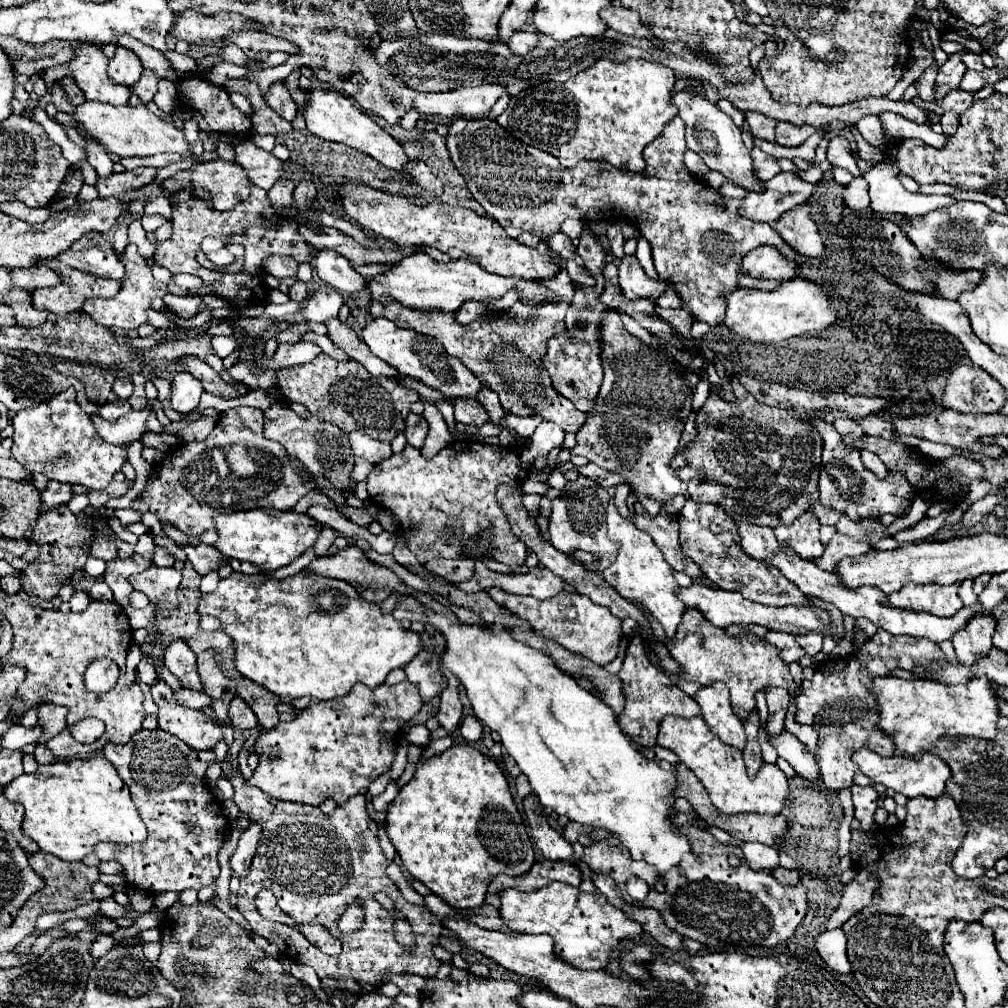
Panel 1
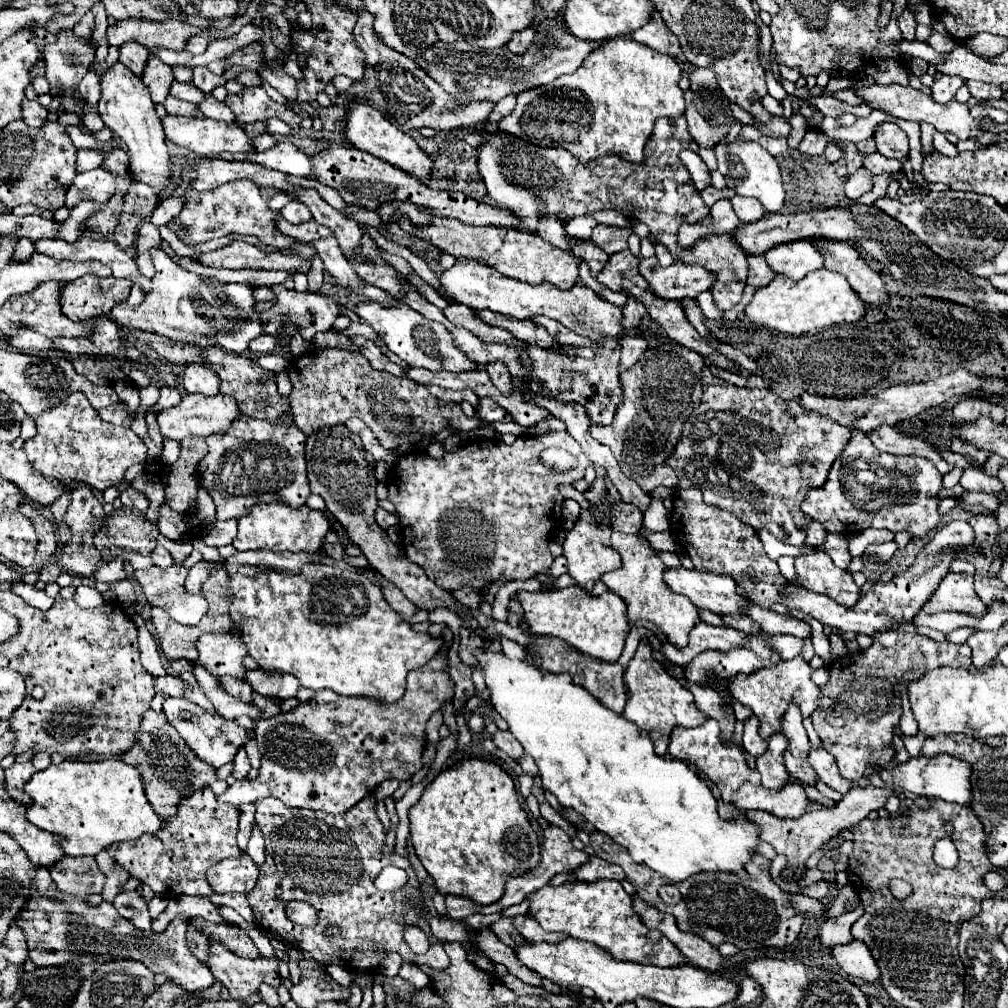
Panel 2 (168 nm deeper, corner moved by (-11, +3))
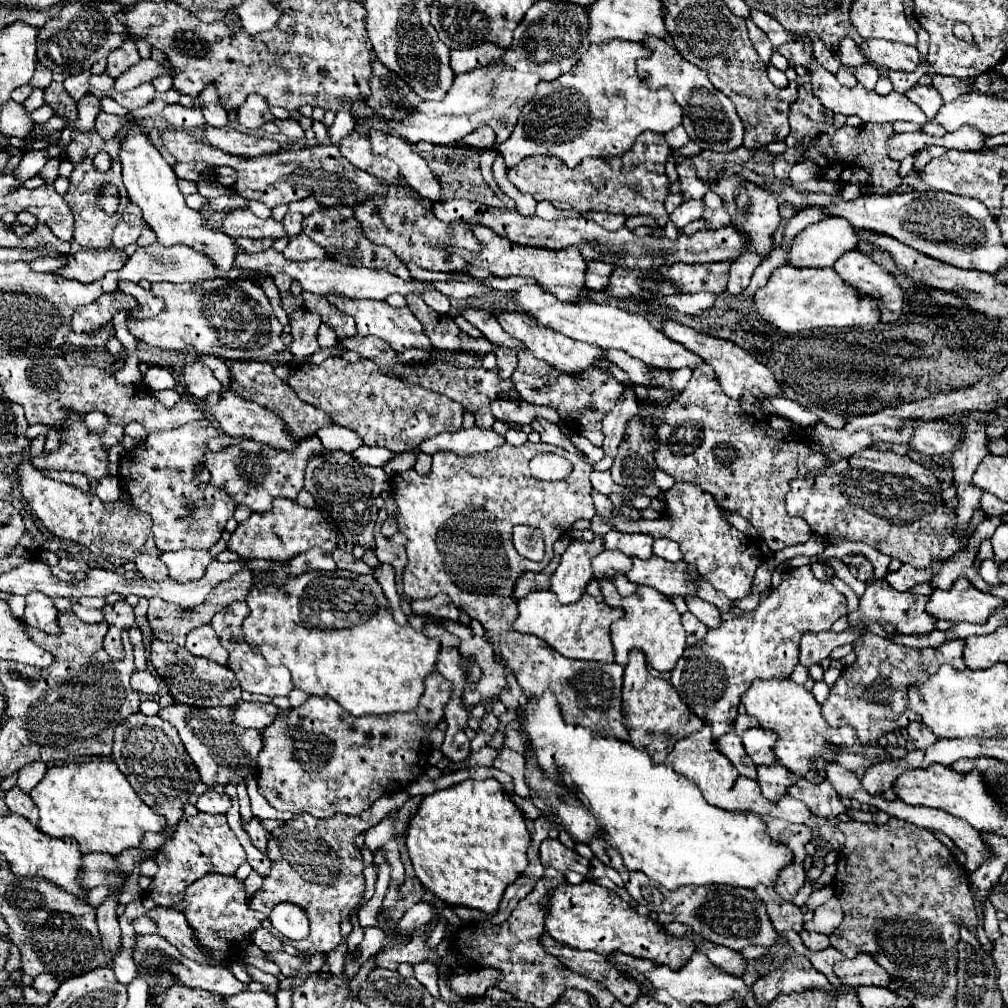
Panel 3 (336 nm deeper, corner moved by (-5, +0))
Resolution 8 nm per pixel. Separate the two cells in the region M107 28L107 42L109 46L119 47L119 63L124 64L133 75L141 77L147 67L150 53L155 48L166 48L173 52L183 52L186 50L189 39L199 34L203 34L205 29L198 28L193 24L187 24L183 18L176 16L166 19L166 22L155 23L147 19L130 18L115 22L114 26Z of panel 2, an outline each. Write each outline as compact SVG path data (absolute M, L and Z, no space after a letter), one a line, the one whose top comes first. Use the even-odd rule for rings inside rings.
M179 16L167 18L163 23L130 18L117 21L114 26L108 27L109 46L120 47L127 42L137 42L149 49L150 53L153 53L155 48L183 52L189 39L205 32L203 28L187 24Z
M127 42L119 47L119 63L124 64L133 75L141 77L147 67L150 51L137 42Z

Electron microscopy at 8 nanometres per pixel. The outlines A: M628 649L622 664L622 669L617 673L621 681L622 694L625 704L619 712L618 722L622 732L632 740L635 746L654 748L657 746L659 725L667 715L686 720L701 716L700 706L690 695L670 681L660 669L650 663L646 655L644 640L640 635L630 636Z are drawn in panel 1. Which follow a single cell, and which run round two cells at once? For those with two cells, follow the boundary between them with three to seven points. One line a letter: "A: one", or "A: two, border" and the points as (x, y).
A: one

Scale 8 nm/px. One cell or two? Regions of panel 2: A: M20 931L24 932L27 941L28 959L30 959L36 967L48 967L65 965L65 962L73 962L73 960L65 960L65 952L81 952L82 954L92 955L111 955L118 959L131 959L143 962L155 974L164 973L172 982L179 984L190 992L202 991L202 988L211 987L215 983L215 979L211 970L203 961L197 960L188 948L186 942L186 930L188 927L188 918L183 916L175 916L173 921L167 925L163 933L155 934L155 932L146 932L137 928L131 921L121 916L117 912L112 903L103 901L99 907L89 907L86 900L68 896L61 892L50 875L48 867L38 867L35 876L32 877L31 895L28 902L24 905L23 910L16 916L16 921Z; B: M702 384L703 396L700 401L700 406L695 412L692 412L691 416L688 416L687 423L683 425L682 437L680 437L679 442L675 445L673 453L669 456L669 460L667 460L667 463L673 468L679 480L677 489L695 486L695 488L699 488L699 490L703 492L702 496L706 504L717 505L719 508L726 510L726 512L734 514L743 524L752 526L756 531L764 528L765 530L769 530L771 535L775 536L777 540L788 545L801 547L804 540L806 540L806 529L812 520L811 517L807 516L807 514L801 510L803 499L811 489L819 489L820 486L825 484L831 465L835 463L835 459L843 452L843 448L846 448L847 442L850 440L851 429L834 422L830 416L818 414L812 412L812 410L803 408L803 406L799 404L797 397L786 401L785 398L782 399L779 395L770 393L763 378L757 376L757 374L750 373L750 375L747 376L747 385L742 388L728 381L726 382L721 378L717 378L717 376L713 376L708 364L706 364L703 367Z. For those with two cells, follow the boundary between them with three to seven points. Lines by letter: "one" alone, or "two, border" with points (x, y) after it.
A: one
B: one

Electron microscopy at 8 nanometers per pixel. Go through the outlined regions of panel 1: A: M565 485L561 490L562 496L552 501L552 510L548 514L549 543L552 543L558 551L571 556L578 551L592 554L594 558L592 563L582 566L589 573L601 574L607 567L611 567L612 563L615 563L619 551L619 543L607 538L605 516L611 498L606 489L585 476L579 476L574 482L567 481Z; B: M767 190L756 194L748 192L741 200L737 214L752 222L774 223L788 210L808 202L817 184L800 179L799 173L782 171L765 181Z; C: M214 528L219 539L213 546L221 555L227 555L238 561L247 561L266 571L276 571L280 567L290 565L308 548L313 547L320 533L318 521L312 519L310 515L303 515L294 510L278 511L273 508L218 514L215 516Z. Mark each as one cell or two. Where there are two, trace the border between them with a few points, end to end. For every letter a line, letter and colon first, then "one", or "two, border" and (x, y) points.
A: one
B: one
C: one

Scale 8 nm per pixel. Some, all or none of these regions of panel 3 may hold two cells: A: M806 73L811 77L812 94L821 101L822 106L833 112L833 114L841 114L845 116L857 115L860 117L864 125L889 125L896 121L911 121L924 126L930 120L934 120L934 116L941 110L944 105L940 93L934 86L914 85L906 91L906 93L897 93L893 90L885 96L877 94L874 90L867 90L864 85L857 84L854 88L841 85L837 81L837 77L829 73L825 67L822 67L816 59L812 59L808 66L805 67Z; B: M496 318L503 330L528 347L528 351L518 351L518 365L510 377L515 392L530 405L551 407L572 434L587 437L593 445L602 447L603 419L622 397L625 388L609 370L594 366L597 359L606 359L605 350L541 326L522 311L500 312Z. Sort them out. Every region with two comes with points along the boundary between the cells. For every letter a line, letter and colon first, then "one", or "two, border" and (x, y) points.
A: two, border (904, 96), (917, 107), (930, 119)
B: two, border (528, 349), (534, 356), (568, 374), (579, 374), (593, 366)

